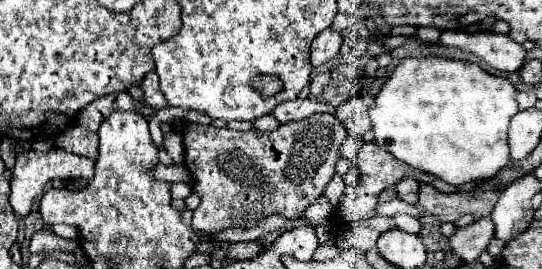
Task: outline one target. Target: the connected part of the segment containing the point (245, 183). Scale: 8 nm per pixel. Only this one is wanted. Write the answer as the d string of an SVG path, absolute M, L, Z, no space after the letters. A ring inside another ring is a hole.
M314 114L306 120L294 124L282 124L274 132L236 132L230 128L214 128L188 122L182 126L184 138L184 156L186 168L194 180L194 192L200 196L200 206L194 210L192 226L206 236L228 228L254 228L260 220L278 214L290 220L302 216L304 208L314 204L320 194L324 194L326 184L334 176L336 160L340 158L338 150L346 138L342 122L332 114Z

